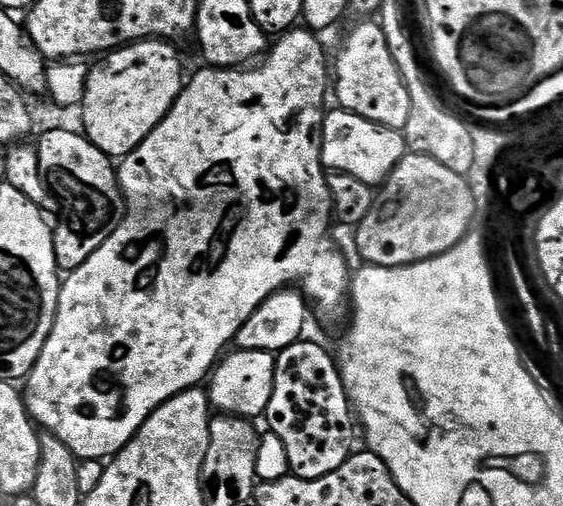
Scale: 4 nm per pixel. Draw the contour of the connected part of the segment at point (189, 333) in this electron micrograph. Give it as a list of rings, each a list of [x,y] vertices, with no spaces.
[[[294,30],[284,33],[274,43],[278,44],[264,53],[265,64],[246,68],[201,66],[190,80],[188,77],[163,122],[147,134],[145,141],[131,155],[120,161],[119,183],[125,194],[125,216],[111,238],[107,238],[107,242],[103,242],[83,266],[74,268],[64,277],[53,329],[23,384],[25,411],[44,431],[55,434],[67,450],[77,455],[78,461],[108,461],[124,450],[159,405],[189,388],[198,387],[212,373],[222,353],[234,343],[243,322],[247,322],[247,318],[251,318],[271,294],[296,285],[293,283],[298,280],[306,301],[323,315],[333,316],[344,304],[346,307],[351,296],[351,267],[347,261],[341,260],[340,250],[329,237],[333,203],[327,169],[321,163],[321,125],[327,111],[325,87],[331,84],[331,64],[325,61],[325,48],[316,39],[320,40],[312,31]]]

